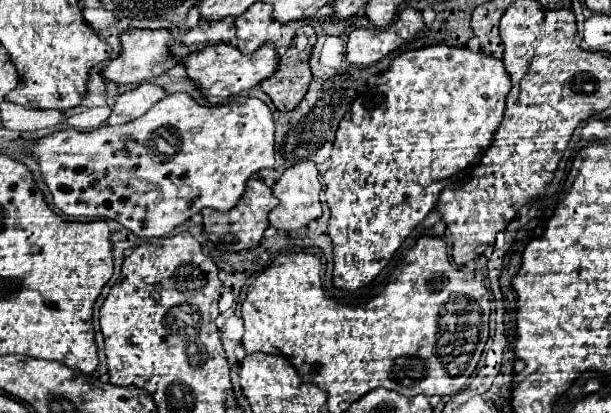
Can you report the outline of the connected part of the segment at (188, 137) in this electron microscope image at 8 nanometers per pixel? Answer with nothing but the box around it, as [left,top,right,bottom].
[31,93,275,237]

